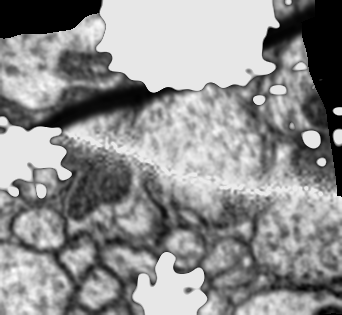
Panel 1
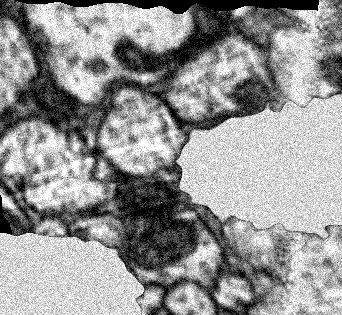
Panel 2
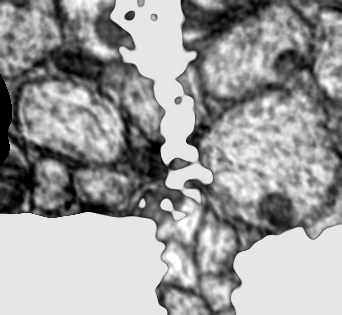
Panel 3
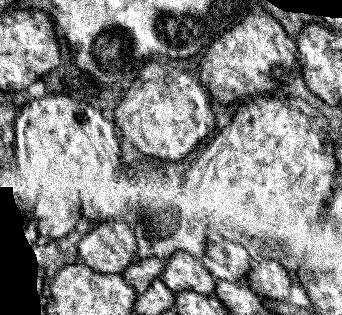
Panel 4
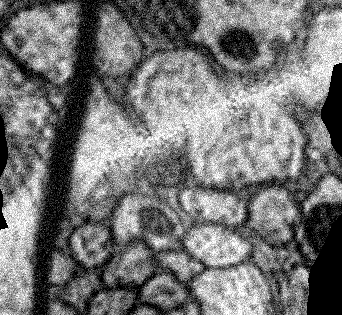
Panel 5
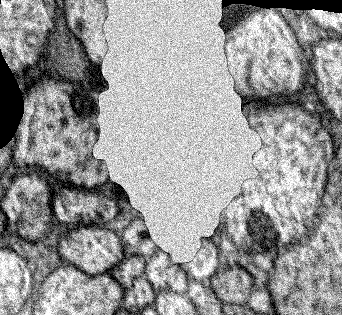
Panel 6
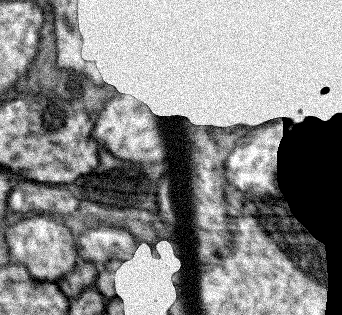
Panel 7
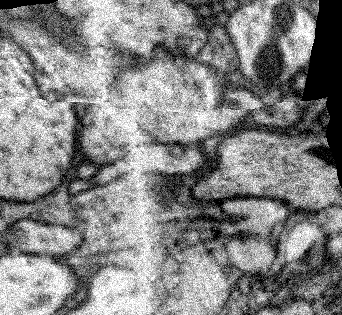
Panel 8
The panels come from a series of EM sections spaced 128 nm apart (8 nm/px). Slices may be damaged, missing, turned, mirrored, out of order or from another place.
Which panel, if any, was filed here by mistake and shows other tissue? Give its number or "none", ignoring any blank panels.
8

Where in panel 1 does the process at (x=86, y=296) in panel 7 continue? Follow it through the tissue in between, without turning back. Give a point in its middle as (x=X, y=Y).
(x=103, y=287)

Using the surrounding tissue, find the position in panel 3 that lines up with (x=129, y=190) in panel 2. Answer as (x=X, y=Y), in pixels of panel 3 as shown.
(x=132, y=151)

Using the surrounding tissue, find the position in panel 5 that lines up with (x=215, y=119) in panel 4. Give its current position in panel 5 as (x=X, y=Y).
(x=125, y=94)

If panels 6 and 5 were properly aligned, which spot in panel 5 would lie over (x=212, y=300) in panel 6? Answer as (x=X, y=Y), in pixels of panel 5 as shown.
(x=76, y=284)

